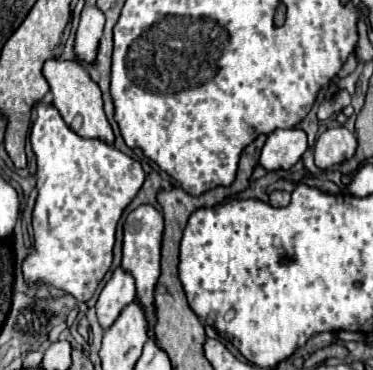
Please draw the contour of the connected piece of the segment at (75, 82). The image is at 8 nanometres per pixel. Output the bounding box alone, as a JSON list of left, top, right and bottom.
[43,59,113,143]

